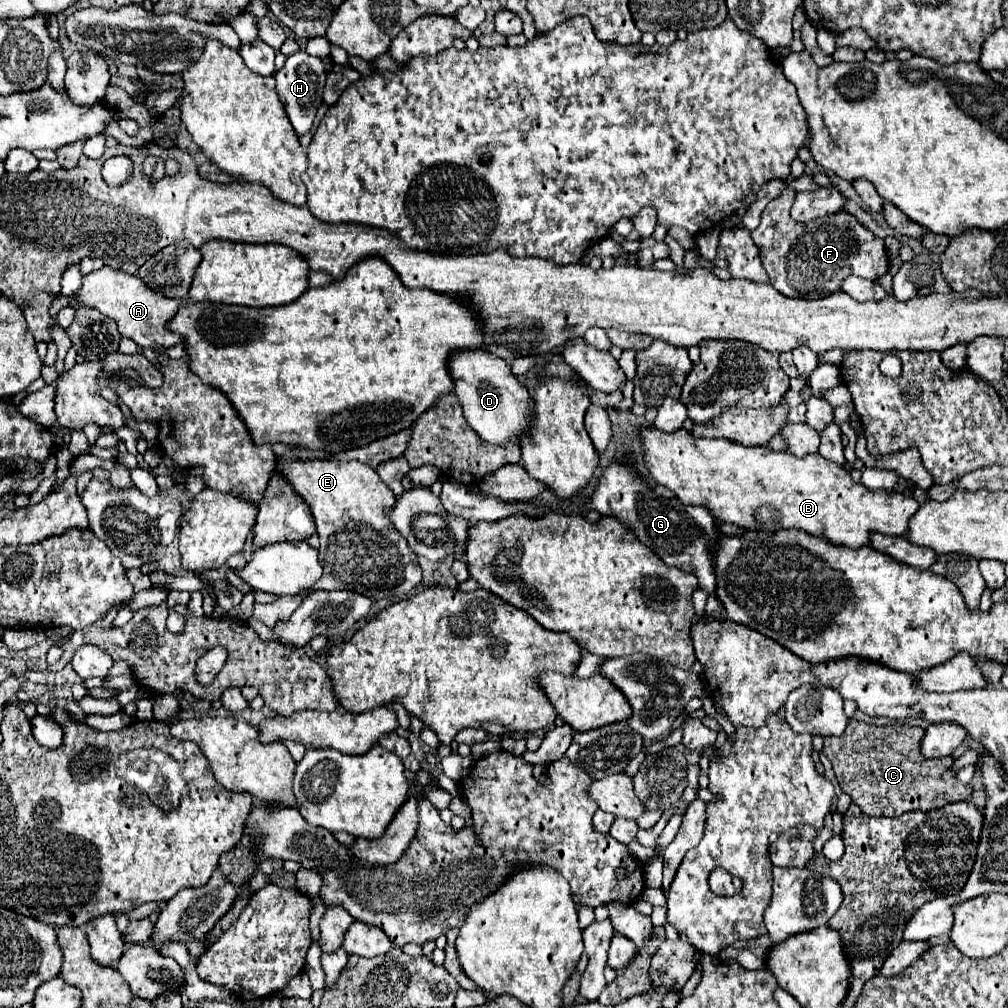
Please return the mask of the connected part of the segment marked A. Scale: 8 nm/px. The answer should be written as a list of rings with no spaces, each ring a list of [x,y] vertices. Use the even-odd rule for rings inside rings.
[[[109,266],[83,276],[83,286],[77,292],[77,300],[71,302],[71,306],[93,306],[101,310],[101,314],[117,322],[121,336],[131,338],[137,346],[143,348],[151,348],[153,344],[171,348],[183,340],[181,334],[175,334],[167,328],[167,322],[179,312],[183,304],[185,302],[181,298],[165,298],[155,294],[145,282],[141,282],[141,278],[123,274],[121,270],[113,270]]]

